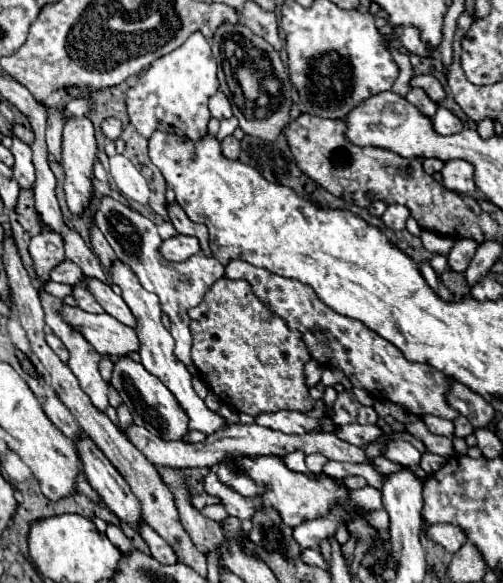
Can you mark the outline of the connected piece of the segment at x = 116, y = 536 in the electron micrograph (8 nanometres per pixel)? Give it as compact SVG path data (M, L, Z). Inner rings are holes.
M108 524L106 536L108 536L108 540L110 540L114 546L118 546L118 548L124 552L124 556L130 556L130 554L134 552L134 550L132 550L132 542L126 538L126 534L124 534L118 526Z

